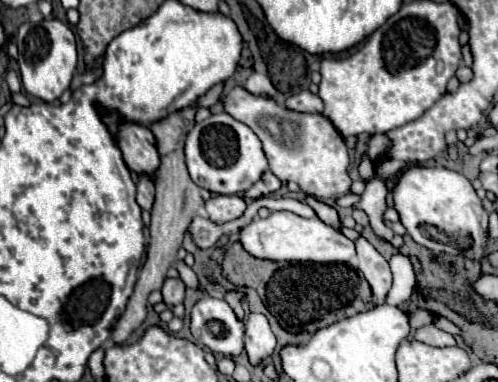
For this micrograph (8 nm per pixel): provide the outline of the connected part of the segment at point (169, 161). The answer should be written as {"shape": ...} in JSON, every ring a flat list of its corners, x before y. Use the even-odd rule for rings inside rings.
{"shape":[[185,107,177,113,171,113,167,119,153,123,149,129,153,131,153,135,157,137,157,149,161,155,161,167,157,171,157,181,155,181,155,205,151,209,151,241,149,241,149,249,147,249,147,261,139,273,139,279,135,283,135,291,127,303,125,313,119,317,117,325,111,331,111,341,115,345,123,343,145,319,147,315,147,297,151,291,161,289,163,281,165,281,165,273,167,269,173,265,179,247,183,245,183,237,185,231,191,223,191,219,195,215,205,217,205,201,211,197,211,193,199,185,195,185,187,173,185,167,185,157,183,157,183,143,185,143,185,135,193,129,195,125,195,107]]}

